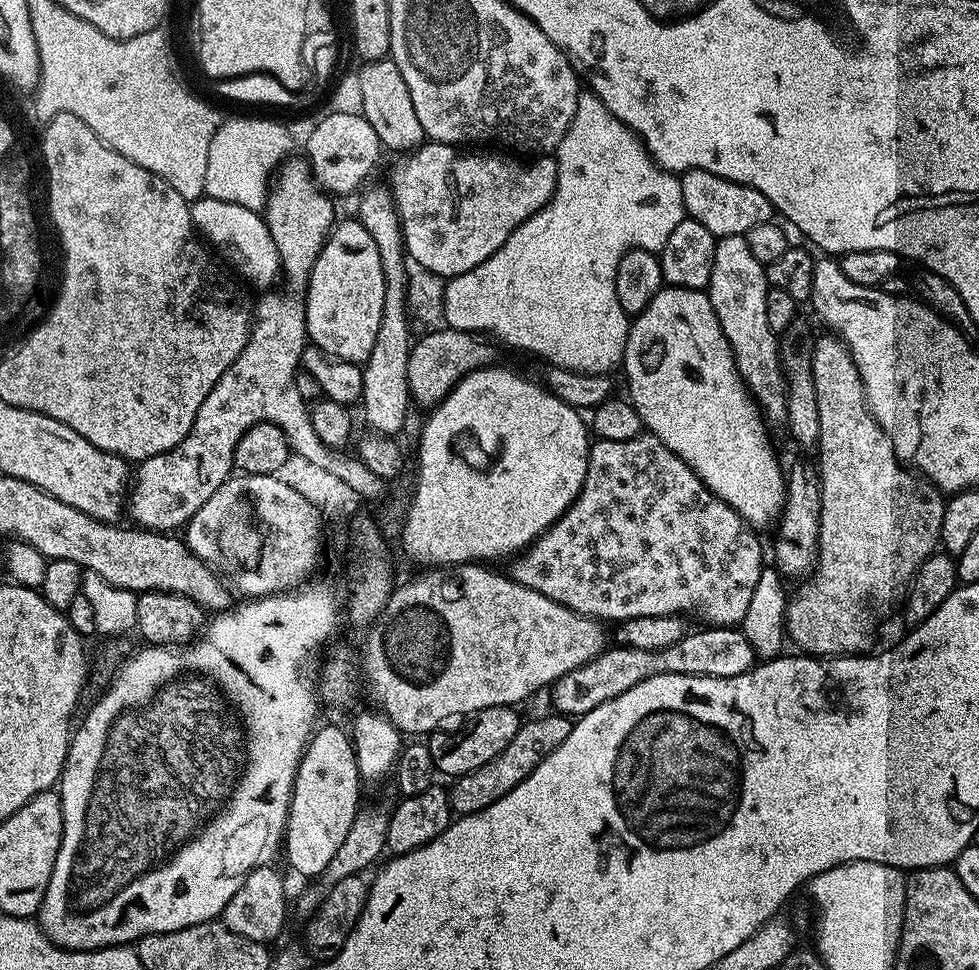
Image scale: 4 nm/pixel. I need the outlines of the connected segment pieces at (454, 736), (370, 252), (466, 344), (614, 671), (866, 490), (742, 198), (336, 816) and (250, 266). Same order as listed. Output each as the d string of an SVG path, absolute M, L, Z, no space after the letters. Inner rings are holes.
M499 704L490 706L481 712L472 713L471 717L463 721L464 724L457 732L437 730L427 737L426 743L432 755L432 766L437 773L445 772L448 778L465 776L470 770L478 770L478 766L486 766L490 758L495 758L510 746L514 734L518 734L522 723L515 707Z
M341 219L333 227L308 273L308 290L303 297L304 321L311 343L337 360L363 365L370 350L374 350L378 326L382 326L386 286L382 278L382 258L378 256L374 238L370 238L359 219L351 219Z
M440 326L437 332L428 330L412 345L408 363L408 391L411 399L427 406L441 404L463 376L479 368L489 367L495 361L492 360L496 356L495 347L497 345L491 339L475 332L463 332L447 326Z
M700 626L697 629L697 632L689 631L678 642L674 642L674 646L666 646L666 650L609 647L598 658L586 662L586 666L570 670L570 674L558 678L556 683L551 685L552 704L556 707L553 709L559 715L579 718L590 710L602 706L602 702L610 702L610 698L626 694L630 686L638 686L638 682L654 678L658 674L734 678L738 674L746 674L757 663L756 651L750 646L750 642L746 642L744 633L739 627Z
M817 335L812 345L812 373L814 374L814 394L818 394L818 426L820 427L820 443L818 453L818 471L820 474L820 493L822 494L822 510L820 511L820 547L816 549L816 562L814 571L799 585L796 593L791 593L784 609L784 627L789 641L797 644L801 653L809 656L827 658L841 654L868 654L873 651L872 635L880 624L880 619L892 608L892 603L901 599L902 593L912 582L912 577L922 566L922 562L933 552L937 551L942 530L942 514L946 503L940 489L935 488L929 480L915 471L909 470L901 464L900 459L894 454L894 446L890 438L878 426L864 400L864 383L854 366L848 347L835 335Z
M690 170L680 176L682 202L687 219L702 222L714 237L743 236L754 226L769 223L774 209L770 198L745 184L730 182L706 170Z
M336 724L317 727L298 766L282 841L283 855L288 855L289 866L298 875L318 878L326 870L362 807L360 787L362 781L351 735Z
M207 194L201 196L199 200L191 201L190 207L197 233L228 259L229 266L237 272L235 275L241 281L249 280L254 287L260 288L259 290L268 290L275 285L272 284L275 280L281 279L280 255L260 212L246 210L246 206L238 206L234 202L222 202Z

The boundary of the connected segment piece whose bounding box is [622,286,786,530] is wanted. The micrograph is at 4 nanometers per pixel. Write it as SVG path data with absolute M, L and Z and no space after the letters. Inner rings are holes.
M665 286L661 288L658 294L654 294L654 298L650 298L646 310L642 310L637 316L631 317L628 337L626 338L626 350L622 361L623 372L625 378L628 379L627 399L632 401L634 410L638 410L641 425L651 435L657 436L662 442L662 446L666 446L666 450L678 454L682 458L682 462L686 462L686 466L690 466L690 470L694 470L694 474L698 474L700 481L715 496L722 498L722 502L730 505L747 524L752 525L753 529L761 530L760 528L766 527L767 524L775 525L779 521L780 514L784 510L786 472L783 467L780 469L780 460L776 457L771 442L768 441L767 426L769 427L769 425L761 413L760 405L752 399L752 393L748 391L748 387L744 385L744 379L740 377L740 371L736 369L736 359L730 350L730 342L726 342L726 334L722 334L722 326L714 314L714 306L710 306L707 291L698 288Z

